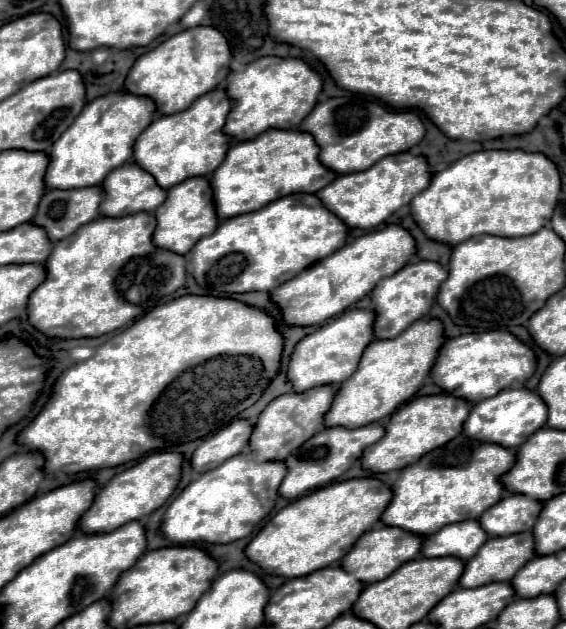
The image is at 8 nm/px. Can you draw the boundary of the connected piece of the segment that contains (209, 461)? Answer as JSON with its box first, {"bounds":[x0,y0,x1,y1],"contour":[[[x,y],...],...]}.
{"bounds":[192,419,254,473],"contour":[[[236,419],[224,429],[209,435],[192,455],[192,469],[196,473],[204,473],[242,453],[250,443],[252,431],[254,423],[250,419]]]}

